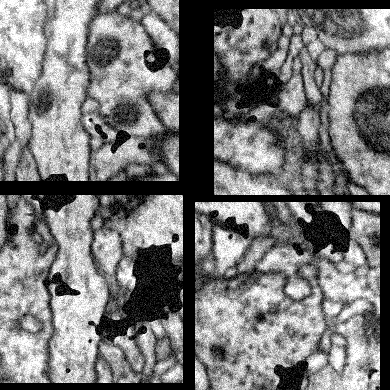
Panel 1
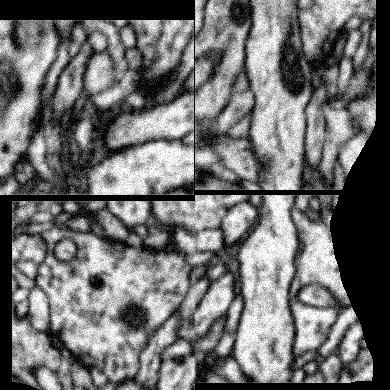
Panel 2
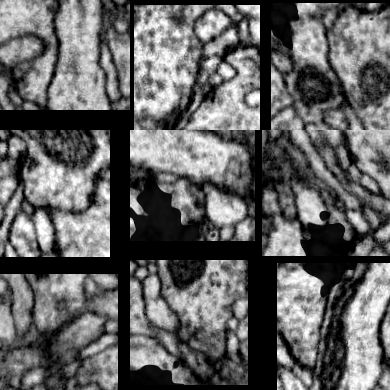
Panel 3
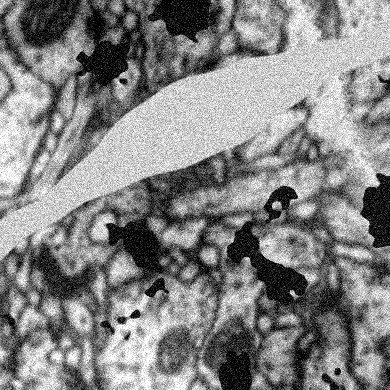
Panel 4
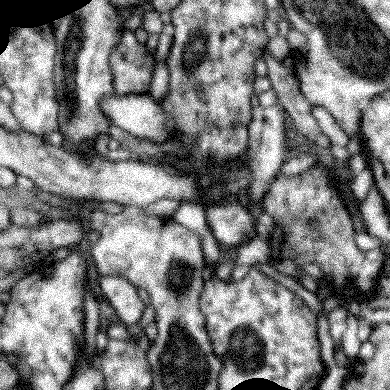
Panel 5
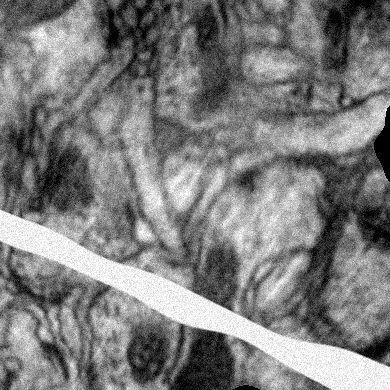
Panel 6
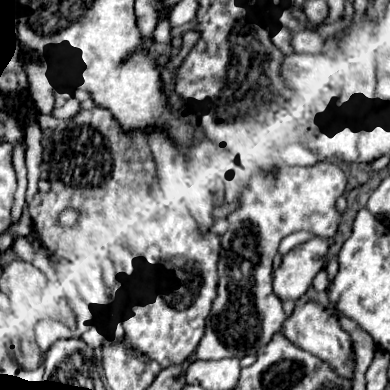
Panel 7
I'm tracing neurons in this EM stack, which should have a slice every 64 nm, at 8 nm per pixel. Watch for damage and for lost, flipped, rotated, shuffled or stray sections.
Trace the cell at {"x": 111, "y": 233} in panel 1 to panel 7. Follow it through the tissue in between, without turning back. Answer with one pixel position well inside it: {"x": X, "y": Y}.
{"x": 292, "y": 280}

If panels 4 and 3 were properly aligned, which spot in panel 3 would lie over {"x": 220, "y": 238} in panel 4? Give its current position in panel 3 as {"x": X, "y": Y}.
{"x": 185, "y": 203}

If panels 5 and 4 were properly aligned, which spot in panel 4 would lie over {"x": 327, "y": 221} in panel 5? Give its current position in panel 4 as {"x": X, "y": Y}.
{"x": 91, "y": 217}

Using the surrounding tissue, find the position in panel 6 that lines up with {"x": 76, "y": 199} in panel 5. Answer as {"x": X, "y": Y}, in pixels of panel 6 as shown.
{"x": 332, "y": 155}

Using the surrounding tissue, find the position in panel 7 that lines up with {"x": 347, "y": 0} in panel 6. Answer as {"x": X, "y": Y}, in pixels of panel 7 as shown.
{"x": 378, "y": 0}

